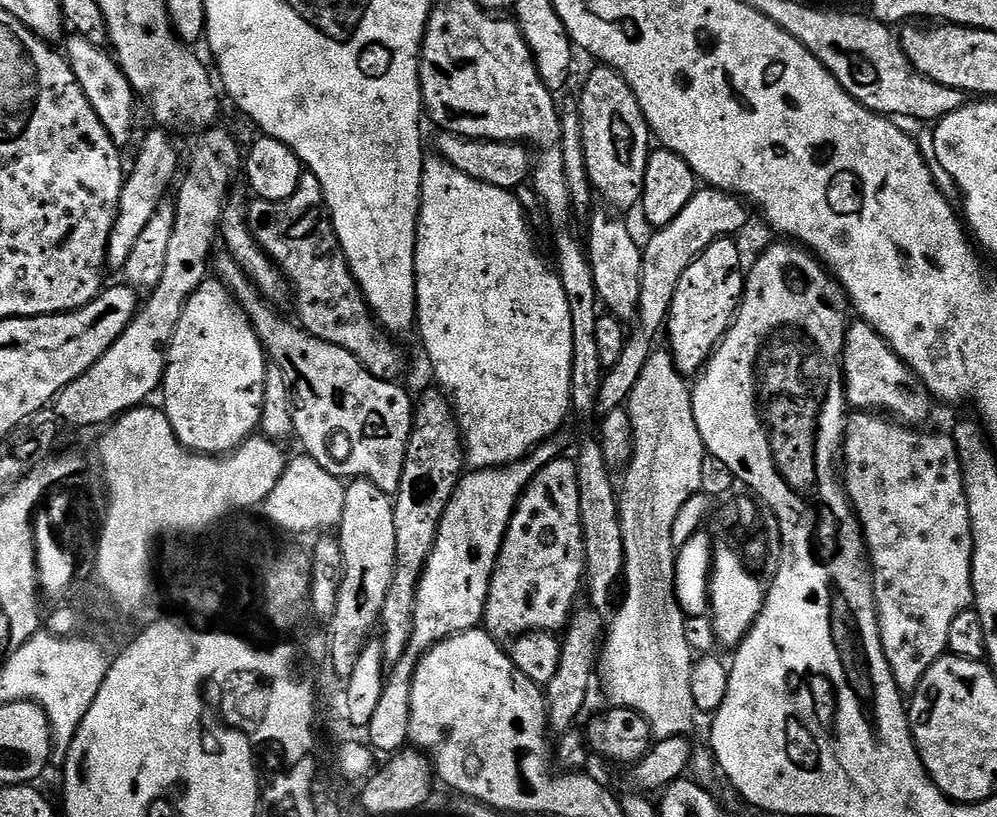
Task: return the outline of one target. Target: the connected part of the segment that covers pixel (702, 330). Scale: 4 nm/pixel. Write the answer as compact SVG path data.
M725 238L706 246L706 250L697 258L692 265L682 274L681 281L674 293L673 304L669 308L666 323L666 335L668 334L667 347L672 354L672 361L676 363L677 370L685 378L692 378L703 369L711 358L713 350L730 330L730 326L736 321L736 314L740 310L740 301L744 299L744 281L746 272L739 264L742 249L736 245L737 241Z

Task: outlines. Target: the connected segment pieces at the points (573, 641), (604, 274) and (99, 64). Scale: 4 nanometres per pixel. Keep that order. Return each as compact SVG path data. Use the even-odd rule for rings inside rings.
M586 606L585 608L584 610L580 610L580 608L575 609L572 616L569 617L561 639L562 658L559 660L558 672L554 674L554 677L551 678L550 682L544 688L545 700L548 706L549 729L556 734L563 734L575 725L574 720L579 716L586 704L594 672L594 658L596 656L597 659L598 656L598 647L602 636L599 618L601 615L591 607Z
M593 211L587 225L586 247L594 270L594 286L600 295L601 305L611 315L625 322L635 321L639 310L639 295L642 291L642 266L644 253L636 245L632 232L611 211ZM612 215L612 216L611 216ZM592 224L592 225L591 225Z
M73 35L71 39L66 59L72 73L76 75L76 81L82 86L90 106L94 106L94 114L98 114L102 126L106 126L106 134L110 134L117 148L127 149L127 144L132 140L132 119L136 116L132 109L138 103L136 93L133 92L126 74L122 74L115 59L101 45L86 42L86 38L77 35Z

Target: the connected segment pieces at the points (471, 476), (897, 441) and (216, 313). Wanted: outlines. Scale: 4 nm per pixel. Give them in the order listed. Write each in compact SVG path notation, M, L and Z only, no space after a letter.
M557 434L551 440L545 440L516 464L501 468L478 468L460 477L442 514L436 541L418 582L414 602L414 630L408 649L387 675L382 698L378 698L374 718L370 718L366 729L367 743L377 753L395 754L409 743L410 718L414 714L410 690L412 675L420 659L438 642L468 632L471 628L481 627L496 559L516 503L540 469L565 455L562 437Z
M856 410L849 415L842 449L842 479L868 543L882 650L904 694L915 692L926 670L948 652L950 625L974 600L972 523L960 455L951 435L920 431L876 410Z
M219 279L204 280L186 302L182 318L178 318L174 338L168 347L168 365L164 367L162 410L167 414L170 426L174 426L174 434L180 443L188 451L206 456L222 456L243 444L260 427L268 364L248 315L236 303L232 293Z

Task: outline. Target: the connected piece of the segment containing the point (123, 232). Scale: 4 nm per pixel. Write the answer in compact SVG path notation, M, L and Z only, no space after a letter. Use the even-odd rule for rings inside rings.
M164 130L152 132L140 144L140 153L136 156L136 165L131 165L127 173L122 198L118 206L116 221L112 227L112 233L108 239L108 258L106 262L109 271L123 271L126 258L130 257L130 252L137 245L138 238L145 230L150 218L154 217L154 212L159 208L161 201L169 194L168 187L177 179L176 167L180 164L180 156L176 153L176 144L171 140L169 133Z

